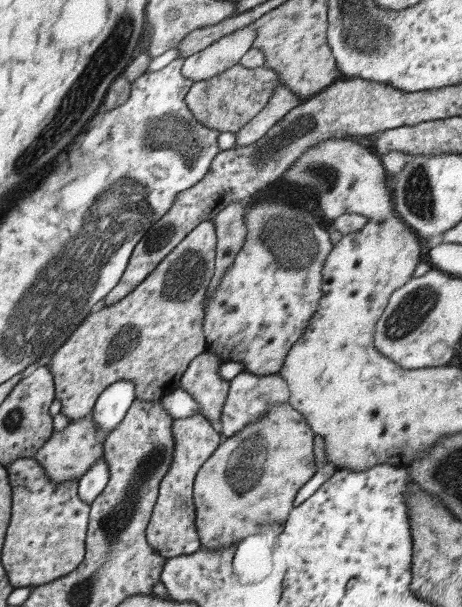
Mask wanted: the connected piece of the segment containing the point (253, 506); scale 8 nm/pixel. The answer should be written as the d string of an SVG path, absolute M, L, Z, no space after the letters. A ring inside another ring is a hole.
M280 403L272 405L258 421L222 440L193 483L196 529L203 550L230 548L260 533L262 527L286 521L298 491L318 471L314 434L299 411Z

